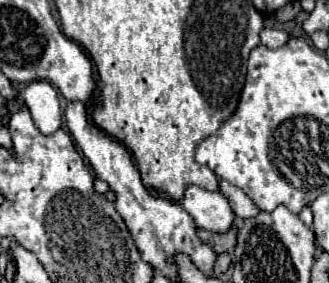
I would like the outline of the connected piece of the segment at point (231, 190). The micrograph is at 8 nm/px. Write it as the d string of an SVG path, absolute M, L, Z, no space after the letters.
M219 181L219 193L221 195L227 195L229 203L231 203L231 209L235 211L235 215L239 219L247 219L247 217L255 217L259 213L259 209L253 205L253 201L235 185L227 183L227 181Z

